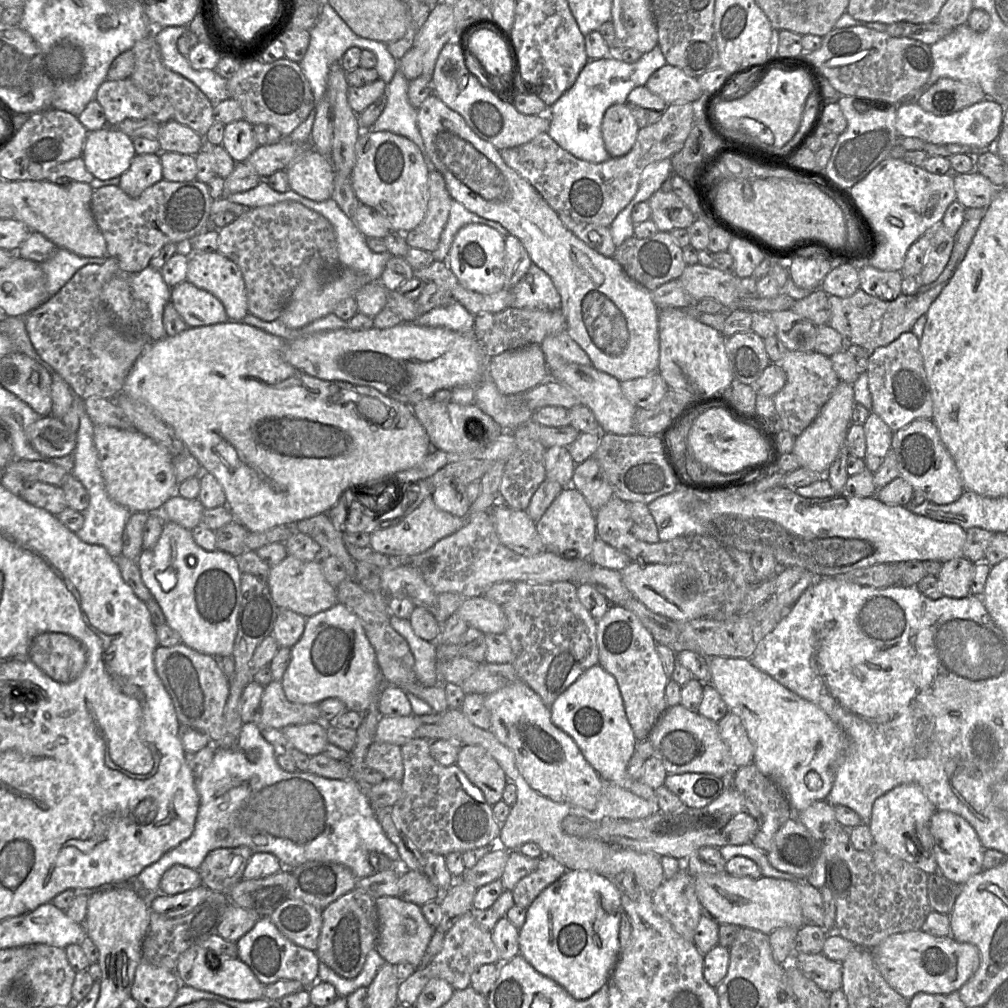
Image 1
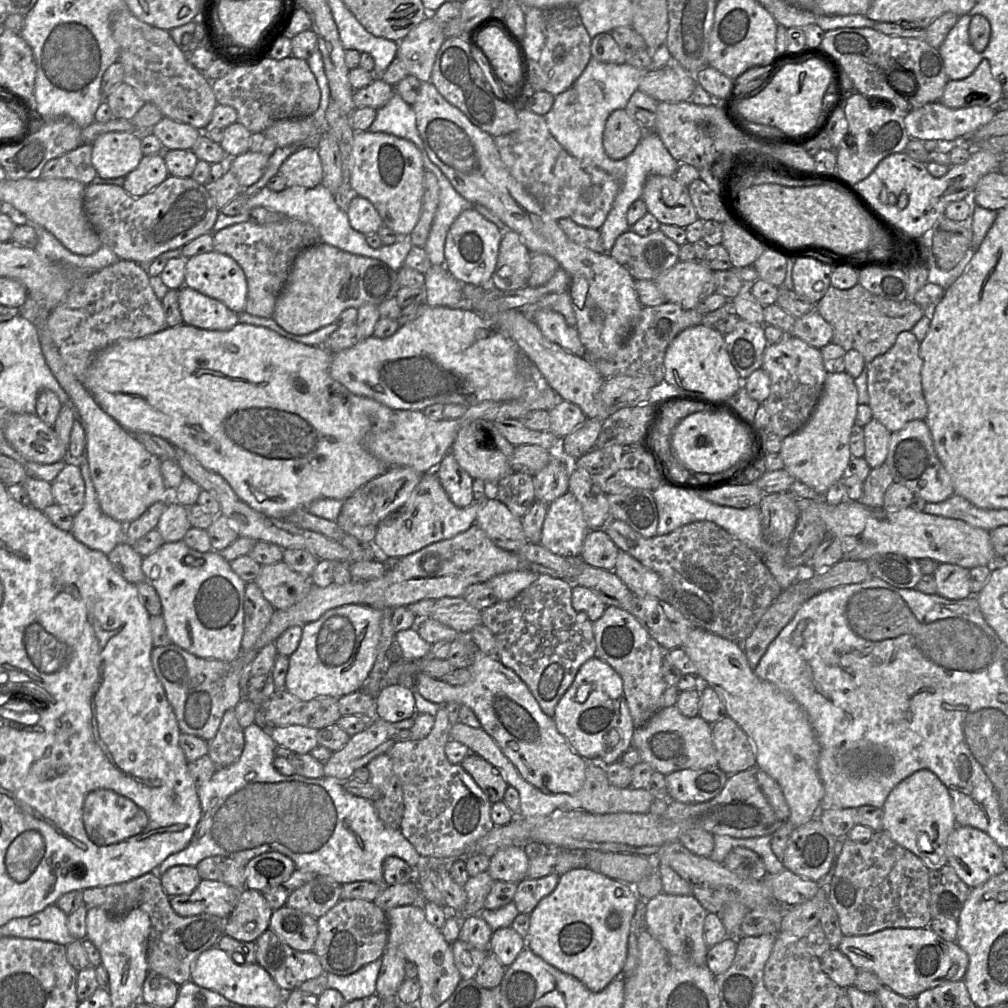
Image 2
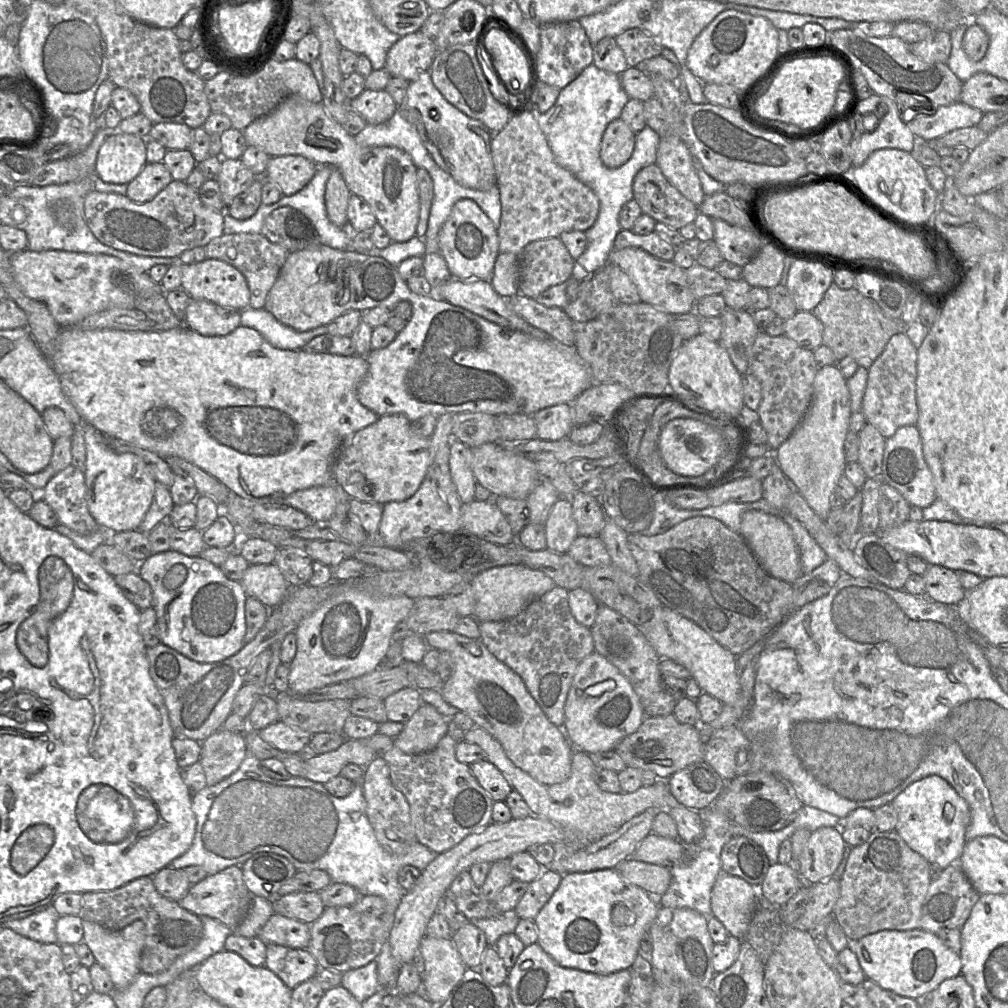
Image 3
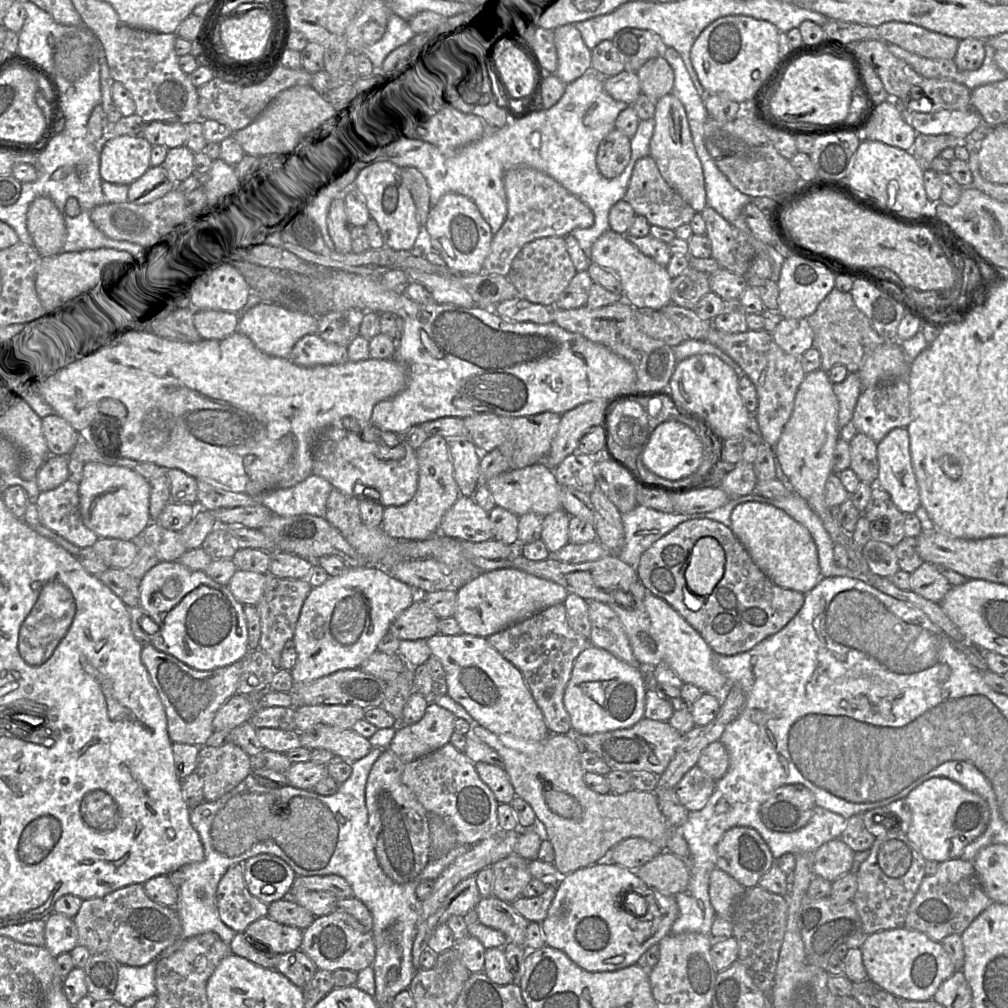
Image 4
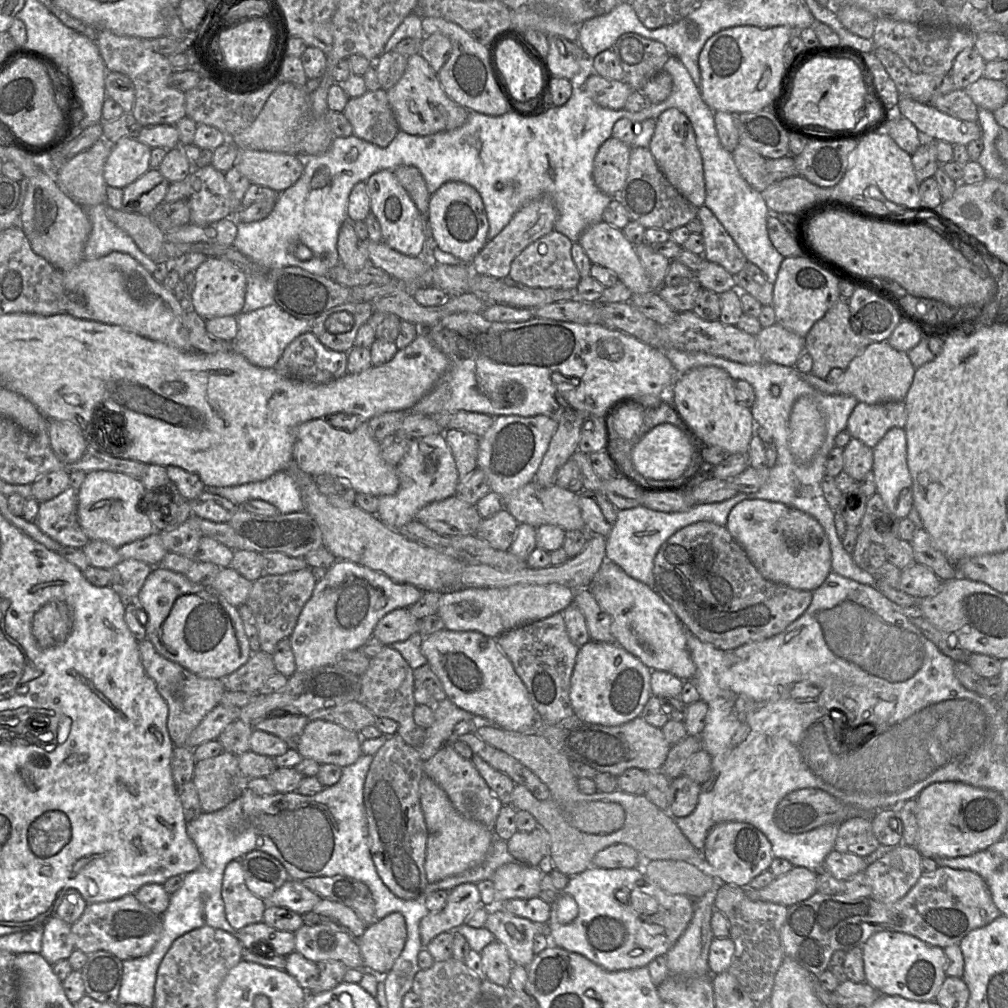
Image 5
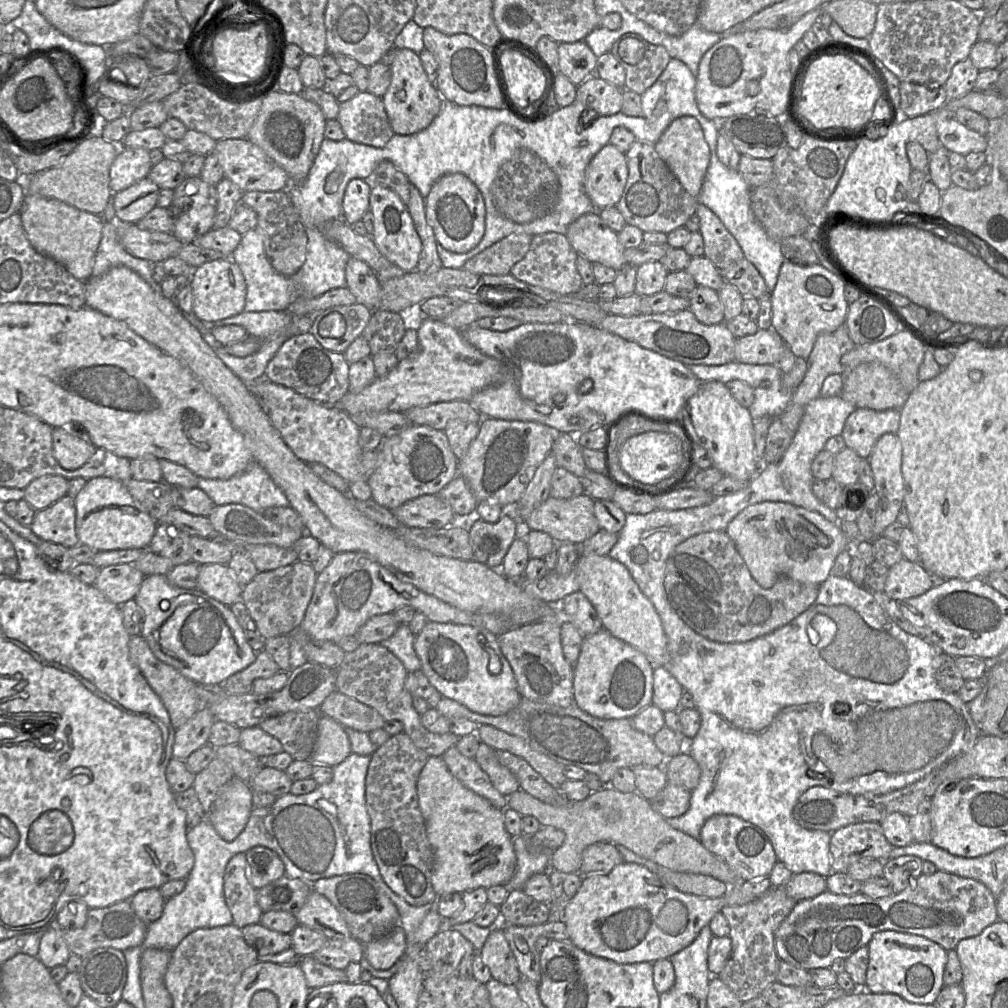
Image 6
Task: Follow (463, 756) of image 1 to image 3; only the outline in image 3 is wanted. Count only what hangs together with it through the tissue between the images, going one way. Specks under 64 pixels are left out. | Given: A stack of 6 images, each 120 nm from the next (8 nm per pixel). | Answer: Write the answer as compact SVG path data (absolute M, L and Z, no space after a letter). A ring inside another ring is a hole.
M475 761L470 764L470 770L494 802L505 801L512 791L506 776L490 761Z

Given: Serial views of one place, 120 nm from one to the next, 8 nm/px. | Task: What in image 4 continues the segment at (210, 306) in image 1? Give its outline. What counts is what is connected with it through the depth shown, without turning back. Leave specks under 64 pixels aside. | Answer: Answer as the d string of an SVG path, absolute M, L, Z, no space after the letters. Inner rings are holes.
M193 309L193 322L202 339L217 340L238 330L239 314L220 310Z

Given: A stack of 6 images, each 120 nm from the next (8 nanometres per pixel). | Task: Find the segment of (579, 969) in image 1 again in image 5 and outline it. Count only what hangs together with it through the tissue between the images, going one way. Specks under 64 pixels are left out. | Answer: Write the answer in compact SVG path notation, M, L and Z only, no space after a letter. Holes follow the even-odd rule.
M642 865L641 867L636 868L600 868L596 866L590 866L583 872L570 877L567 886L562 891L560 891L559 895L561 894L570 894L575 899L578 905L578 913L572 921L561 921L557 916L557 908L559 904L558 897L553 902L551 902L550 918L546 924L547 935L550 939L550 943L564 948L568 951L581 954L592 962L609 971L626 970L647 966L657 956L665 955L683 934L693 916L693 899L686 895L670 894L664 891L645 875L642 869ZM619 890L628 892L628 900L626 902L621 902L616 898L616 894Z

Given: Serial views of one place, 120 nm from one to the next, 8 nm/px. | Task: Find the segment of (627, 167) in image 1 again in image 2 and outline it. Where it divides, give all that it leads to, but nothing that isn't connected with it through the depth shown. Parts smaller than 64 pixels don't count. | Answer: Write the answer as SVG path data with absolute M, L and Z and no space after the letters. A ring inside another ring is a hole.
M529 110L518 111L518 128L495 137L494 143L510 174L552 219L569 218L583 227L602 227L620 184L604 170L570 155L552 136L543 116Z

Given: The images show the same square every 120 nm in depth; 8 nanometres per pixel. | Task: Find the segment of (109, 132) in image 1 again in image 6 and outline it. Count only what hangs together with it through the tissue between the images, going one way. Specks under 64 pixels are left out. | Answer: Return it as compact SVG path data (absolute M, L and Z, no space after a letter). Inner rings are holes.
M121 146L109 171L112 193L118 193L147 177L152 169L150 151Z

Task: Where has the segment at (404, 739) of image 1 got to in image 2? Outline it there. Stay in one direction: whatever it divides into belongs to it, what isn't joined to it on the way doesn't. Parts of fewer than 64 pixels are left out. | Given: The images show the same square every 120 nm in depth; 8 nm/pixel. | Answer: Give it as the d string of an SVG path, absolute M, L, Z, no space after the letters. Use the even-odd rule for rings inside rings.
M375 718L369 728L351 736L342 749L332 753L324 763L324 776L341 781L352 778L355 770L388 752L395 744L396 731L392 723Z

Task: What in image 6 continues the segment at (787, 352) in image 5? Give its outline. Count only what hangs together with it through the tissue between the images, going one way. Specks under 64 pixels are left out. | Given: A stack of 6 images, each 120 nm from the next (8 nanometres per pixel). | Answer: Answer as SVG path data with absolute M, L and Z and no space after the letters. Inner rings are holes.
M759 329L753 335L736 339L734 360L746 364L777 365L784 347L783 339L773 329Z

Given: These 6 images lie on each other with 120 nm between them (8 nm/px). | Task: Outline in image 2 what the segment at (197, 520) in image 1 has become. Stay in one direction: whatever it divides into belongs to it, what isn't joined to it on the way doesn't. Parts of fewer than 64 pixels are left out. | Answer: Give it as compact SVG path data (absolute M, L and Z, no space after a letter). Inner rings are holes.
M170 499L156 527L164 542L182 540L190 528L187 507Z

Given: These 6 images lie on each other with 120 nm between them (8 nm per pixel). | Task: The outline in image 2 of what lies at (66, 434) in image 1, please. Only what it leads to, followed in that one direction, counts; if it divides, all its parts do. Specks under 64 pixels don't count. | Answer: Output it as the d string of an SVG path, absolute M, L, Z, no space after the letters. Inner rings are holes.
M36 414L11 415L5 423L4 435L8 443L30 462L53 464L68 459L68 446L60 441L53 427L46 425Z

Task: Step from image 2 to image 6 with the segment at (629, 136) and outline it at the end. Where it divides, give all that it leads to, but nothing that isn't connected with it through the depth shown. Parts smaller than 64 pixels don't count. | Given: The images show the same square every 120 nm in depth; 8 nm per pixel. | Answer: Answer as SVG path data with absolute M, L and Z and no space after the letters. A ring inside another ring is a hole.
M611 143L590 161L585 171L584 188L596 210L617 206L628 179L626 154Z

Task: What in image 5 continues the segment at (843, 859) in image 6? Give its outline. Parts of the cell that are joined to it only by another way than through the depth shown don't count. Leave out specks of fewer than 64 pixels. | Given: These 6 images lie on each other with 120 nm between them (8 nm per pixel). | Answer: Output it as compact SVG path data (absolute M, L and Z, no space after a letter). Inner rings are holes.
M855 817L839 824L834 849L842 853L852 853L862 858L873 853L880 846L876 839L871 819Z

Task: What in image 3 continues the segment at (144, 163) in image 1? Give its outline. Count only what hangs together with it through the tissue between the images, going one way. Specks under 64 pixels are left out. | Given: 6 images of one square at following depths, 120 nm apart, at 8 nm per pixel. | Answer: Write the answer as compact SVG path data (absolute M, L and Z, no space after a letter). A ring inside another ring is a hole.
M162 161L146 163L140 173L127 184L126 196L137 203L150 201L172 180Z

